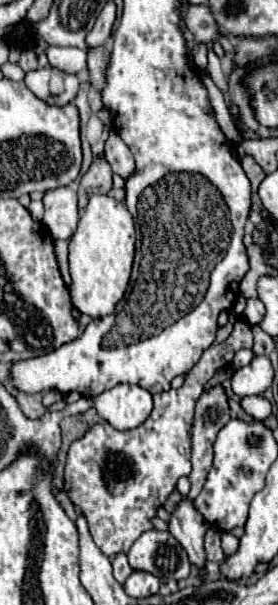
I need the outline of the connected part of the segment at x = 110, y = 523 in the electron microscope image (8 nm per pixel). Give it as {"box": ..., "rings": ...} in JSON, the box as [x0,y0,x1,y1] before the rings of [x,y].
{"box":[64,319,244,559],"rings":[[[244,319],[236,321],[236,331],[228,341],[204,351],[202,359],[188,371],[186,383],[180,389],[154,395],[154,409],[142,425],[118,431],[106,421],[96,423],[82,439],[72,443],[66,459],[64,491],[88,517],[94,543],[108,559],[114,559],[118,553],[128,553],[132,543],[144,531],[154,529],[152,519],[176,489],[176,481],[190,475],[194,405],[214,373],[228,365],[224,357],[244,347],[238,337],[242,323]]]}

